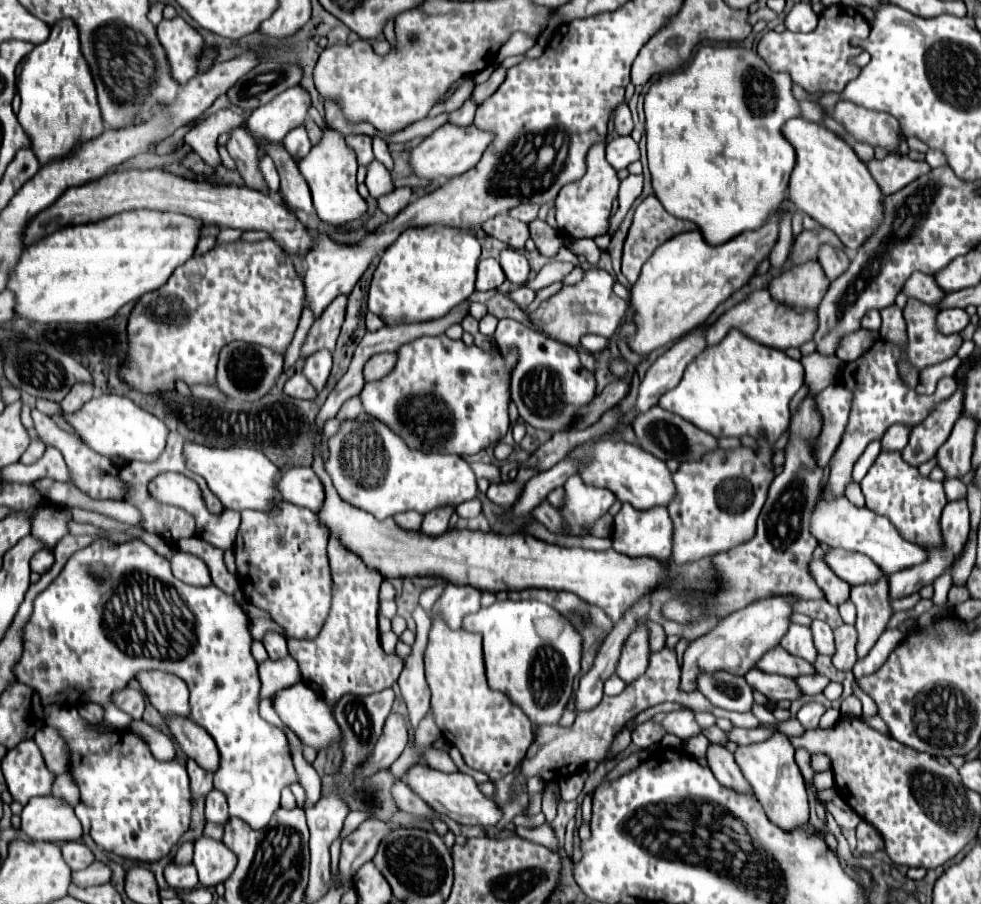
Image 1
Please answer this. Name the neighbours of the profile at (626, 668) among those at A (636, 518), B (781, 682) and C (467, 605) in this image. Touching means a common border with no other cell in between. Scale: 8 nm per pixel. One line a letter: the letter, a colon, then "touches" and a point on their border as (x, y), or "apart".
A: apart
B: apart
C: apart

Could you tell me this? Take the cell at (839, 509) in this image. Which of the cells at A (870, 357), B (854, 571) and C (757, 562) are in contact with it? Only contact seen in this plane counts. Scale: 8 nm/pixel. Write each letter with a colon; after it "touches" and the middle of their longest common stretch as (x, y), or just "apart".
A: touches (831, 500)
B: touches (859, 553)
C: touches (810, 522)

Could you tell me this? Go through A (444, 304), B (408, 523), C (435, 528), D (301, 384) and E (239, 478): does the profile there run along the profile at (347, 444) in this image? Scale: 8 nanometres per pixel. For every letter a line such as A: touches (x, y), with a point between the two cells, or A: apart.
A: apart
B: touches (409, 510)
C: touches (439, 508)
D: apart
E: apart

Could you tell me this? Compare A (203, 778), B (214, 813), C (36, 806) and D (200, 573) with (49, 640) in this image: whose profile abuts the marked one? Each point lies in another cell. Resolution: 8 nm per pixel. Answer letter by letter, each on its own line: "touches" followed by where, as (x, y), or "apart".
A: touches (212, 781)
B: touches (226, 801)
C: apart
D: touches (184, 581)

